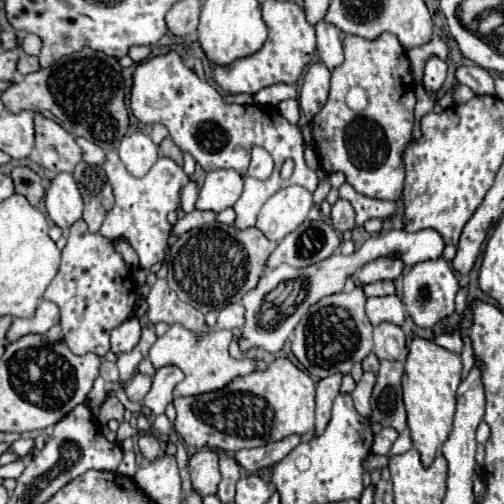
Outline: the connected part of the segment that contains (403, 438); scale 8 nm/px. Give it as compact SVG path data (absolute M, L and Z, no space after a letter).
M405 433L405 435L399 435L399 439L393 443L393 447L391 447L391 453L393 453L393 455L399 455L399 453L405 453L405 451L409 451L411 447L413 447L413 441L411 441L409 433Z

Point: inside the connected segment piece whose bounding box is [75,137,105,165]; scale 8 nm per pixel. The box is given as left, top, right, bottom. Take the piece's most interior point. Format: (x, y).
(94, 155)

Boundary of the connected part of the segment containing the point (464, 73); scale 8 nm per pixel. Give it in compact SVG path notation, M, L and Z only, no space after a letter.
M461 65L461 67L457 67L455 79L461 85L471 87L477 95L495 95L491 73L483 67L479 67L479 65Z

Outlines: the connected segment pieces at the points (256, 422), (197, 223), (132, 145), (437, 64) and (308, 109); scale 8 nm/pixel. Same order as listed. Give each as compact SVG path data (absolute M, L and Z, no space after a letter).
M287 357L275 359L265 371L253 371L249 375L233 379L223 389L193 395L193 397L177 397L173 399L177 417L173 421L177 435L183 439L185 445L203 449L203 447L217 447L227 453L235 453L245 447L261 447L265 443L281 441L287 435L303 435L309 429L315 427L315 381L301 371L297 365L293 365Z
M195 209L195 211L187 213L181 221L177 221L177 223L175 223L173 233L175 233L175 235L181 235L181 233L185 233L185 231L189 231L189 229L203 227L205 223L215 221L215 217L217 217L217 213L215 213L215 211L199 211L199 209Z
M143 133L125 135L125 139L121 141L117 151L119 151L119 157L125 163L127 171L135 177L143 177L151 169L151 165L159 159L155 143Z
M429 59L425 65L425 77L423 77L423 85L429 93L435 93L441 89L443 81L447 75L447 65L441 59Z
M311 63L303 77L299 103L301 103L303 115L309 121L325 105L325 99L329 93L329 77L331 77L331 71L323 63Z

